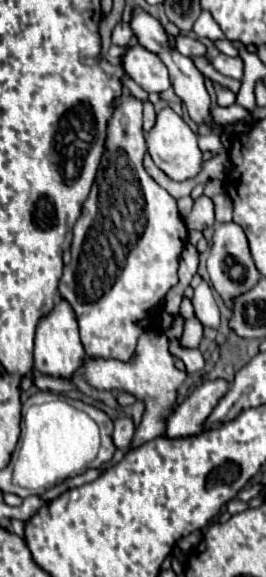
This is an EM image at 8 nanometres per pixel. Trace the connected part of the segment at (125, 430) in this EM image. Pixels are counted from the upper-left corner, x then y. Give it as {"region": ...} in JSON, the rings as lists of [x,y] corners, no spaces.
{"region":[[[122,417],[122,419],[116,419],[114,421],[114,445],[122,451],[126,451],[132,443],[132,437],[134,437],[134,421],[130,417]]]}

